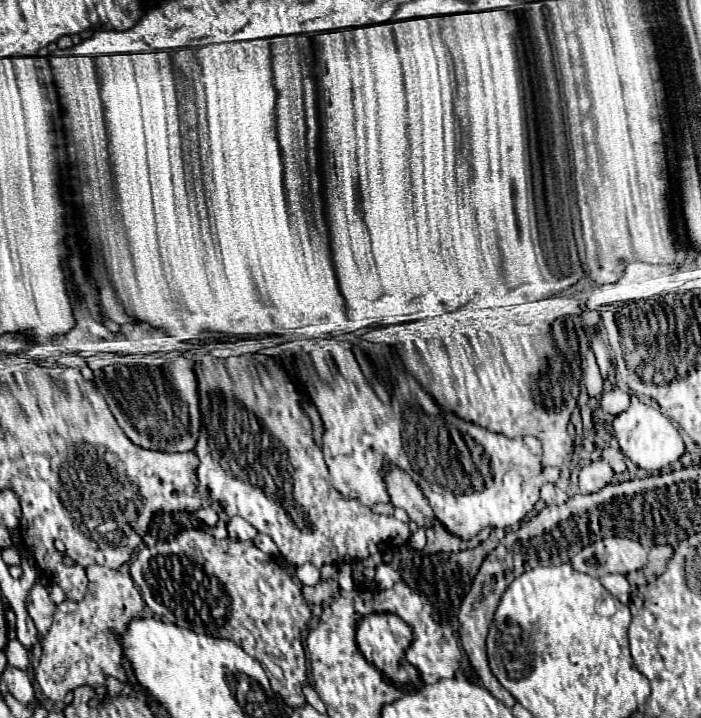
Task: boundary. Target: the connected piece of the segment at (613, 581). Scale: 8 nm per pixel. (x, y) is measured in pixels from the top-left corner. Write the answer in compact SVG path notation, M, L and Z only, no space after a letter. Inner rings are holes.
M606 574L606 576L600 578L600 582L602 582L602 586L604 586L608 592L612 592L622 604L628 604L628 602L631 601L632 587L628 580L626 580L626 576L622 576L622 574Z

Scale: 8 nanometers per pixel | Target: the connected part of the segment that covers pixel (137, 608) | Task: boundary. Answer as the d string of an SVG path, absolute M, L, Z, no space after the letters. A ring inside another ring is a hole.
M88 566L86 568L88 574L88 592L86 598L82 602L72 602L66 600L62 604L56 606L56 614L54 614L54 622L48 630L46 636L42 636L42 658L40 658L40 666L36 670L36 682L40 684L42 692L52 700L52 702L62 702L64 696L78 688L78 686L92 686L96 696L96 702L102 702L108 696L108 686L106 680L112 676L116 680L120 680L122 684L128 682L128 672L122 664L122 634L130 622L130 618L138 616L142 612L142 598L140 592L136 590L132 578L128 574L122 574L118 570L110 570L104 566Z

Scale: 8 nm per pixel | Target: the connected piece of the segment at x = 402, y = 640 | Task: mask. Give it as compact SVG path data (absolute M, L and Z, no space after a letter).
M386 612L386 614L370 614L370 616L364 616L364 618L360 620L360 624L358 624L358 630L356 630L358 648L360 648L360 652L364 654L364 658L366 658L370 664L374 664L386 678L392 678L394 682L403 679L406 681L408 680L408 683L414 682L414 686L420 684L421 687L423 684L419 681L420 674L418 670L409 662L404 662L404 650L410 646L412 641L412 628L410 628L402 618L398 618L396 614L390 614L390 612Z

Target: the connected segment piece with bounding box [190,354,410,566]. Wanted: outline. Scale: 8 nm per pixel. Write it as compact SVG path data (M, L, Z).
M190 354L190 358L196 364L194 372L198 378L202 414L200 438L194 448L200 458L198 480L210 490L210 496L220 502L228 516L242 516L258 532L270 536L280 554L294 566L302 566L306 562L322 566L366 560L374 552L392 552L408 542L410 530L404 522L394 516L374 514L358 500L346 498L334 490L322 450L312 440L312 422L300 406L300 392L290 382L282 366L270 358L266 362L266 370L262 370L262 378L258 378L258 382L262 382L262 390L258 390L258 394L248 392L244 402L240 402L236 398L232 378L226 366L220 366L218 358L210 354Z

